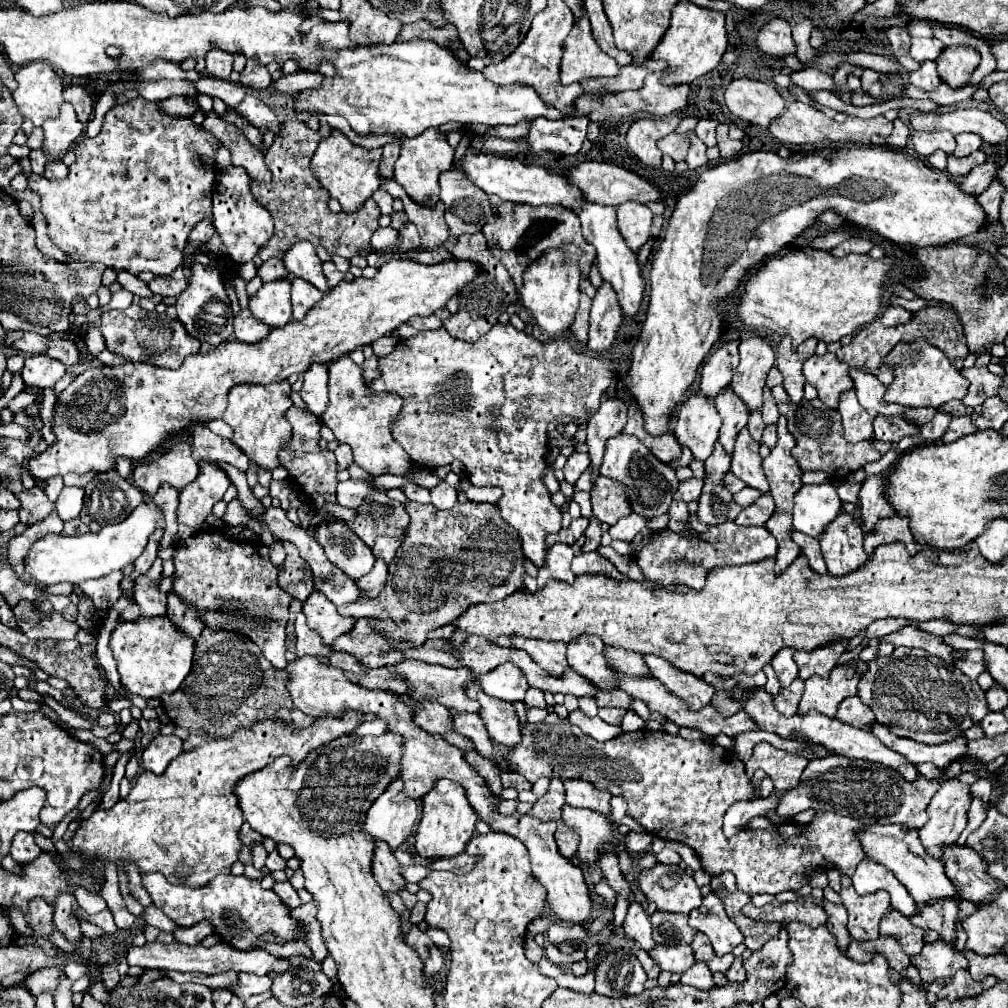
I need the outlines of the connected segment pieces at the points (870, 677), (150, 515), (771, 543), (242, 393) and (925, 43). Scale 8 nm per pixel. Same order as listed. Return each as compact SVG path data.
M895 647L889 657L869 661L869 671L859 683L857 697L871 707L879 725L925 745L953 741L953 737L961 737L965 729L989 713L985 693L977 681L965 677L955 665L945 663L943 667L943 659L909 647Z
M141 503L125 521L105 525L99 533L85 533L79 537L67 537L67 535L45 535L39 541L35 541L25 555L25 571L37 579L39 583L53 585L61 581L69 583L81 583L85 579L97 579L103 575L109 575L111 571L119 571L125 565L133 563L145 549L151 533L157 527L161 509L153 503Z
M727 521L709 527L707 531L697 535L699 539L689 539L681 533L673 533L671 529L653 533L653 539L643 545L639 553L635 553L635 561L643 571L645 579L651 581L655 587L687 585L693 589L701 589L705 585L707 573L719 565L755 563L777 553L777 541L765 527L741 527L733 521Z
M287 381L269 385L237 385L229 391L229 405L221 419L233 429L231 441L261 469L275 469L279 465L277 453L291 437L291 425L285 419L285 411L293 405L289 393L291 385Z
M913 37L911 41L911 57L919 63L923 61L937 61L937 57L945 51L945 45L939 39L923 39L923 37Z

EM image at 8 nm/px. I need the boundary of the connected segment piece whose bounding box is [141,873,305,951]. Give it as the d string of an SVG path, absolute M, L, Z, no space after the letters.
M143 873L141 877L143 877L143 887L151 895L153 903L171 921L175 921L179 927L191 927L199 921L209 921L213 925L213 933L219 935L219 939L223 943L227 943L239 951L253 951L265 943L271 943L265 939L265 933L271 933L277 943L295 941L295 939L305 937L301 923L295 917L291 917L291 909L277 897L277 893L273 893L271 889L263 889L259 881L251 881L247 877L235 877L235 875L217 875L213 881L209 881L209 885L205 885L201 889L193 889L193 887L185 887L185 885L173 885L161 873Z

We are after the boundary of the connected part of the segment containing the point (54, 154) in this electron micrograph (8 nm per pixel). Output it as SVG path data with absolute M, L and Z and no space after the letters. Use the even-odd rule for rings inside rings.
M71 103L61 105L61 113L57 119L47 119L43 123L45 145L43 153L49 159L61 159L69 147L83 135L83 123L77 119Z

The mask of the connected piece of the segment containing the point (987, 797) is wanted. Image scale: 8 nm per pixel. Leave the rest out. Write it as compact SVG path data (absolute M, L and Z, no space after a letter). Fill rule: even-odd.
M977 779L973 785L969 785L971 797L979 797L985 805L991 801L991 781L989 779Z

